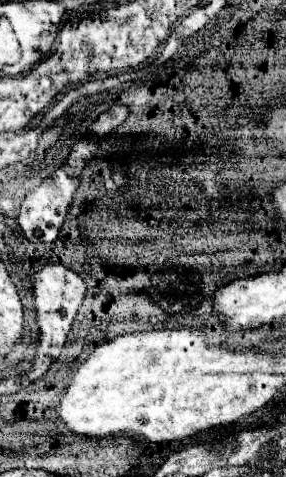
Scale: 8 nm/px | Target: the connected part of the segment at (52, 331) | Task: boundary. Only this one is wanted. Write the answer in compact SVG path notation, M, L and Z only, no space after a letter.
M49 264L49 266L37 266L35 272L31 274L31 280L33 280L33 298L35 298L35 306L37 306L37 324L41 328L41 338L39 338L39 344L37 344L37 358L35 358L35 364L31 368L31 372L23 378L23 382L31 384L31 382L37 382L41 380L47 370L51 368L51 364L57 362L59 354L61 354L61 348L63 344L67 342L67 334L71 330L71 324L83 304L83 298L85 298L85 282L83 278L65 268L63 264Z

